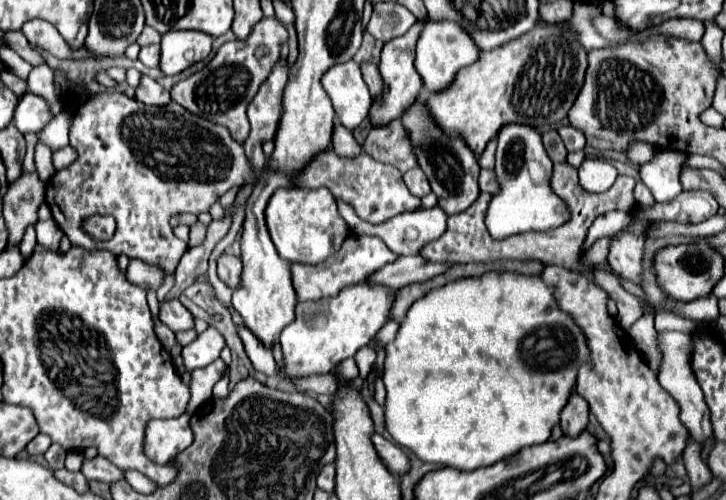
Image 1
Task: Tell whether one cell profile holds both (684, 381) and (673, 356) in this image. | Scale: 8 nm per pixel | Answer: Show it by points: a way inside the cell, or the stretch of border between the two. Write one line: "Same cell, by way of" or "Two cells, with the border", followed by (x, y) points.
Same cell, by way of (678, 370)

